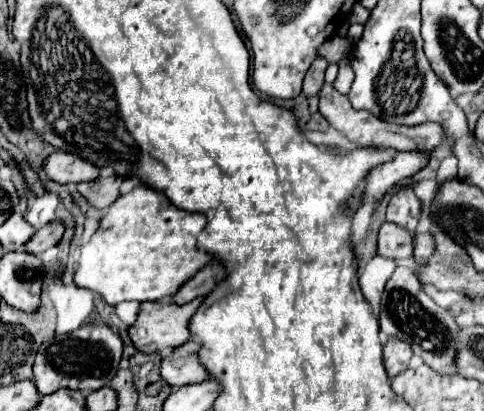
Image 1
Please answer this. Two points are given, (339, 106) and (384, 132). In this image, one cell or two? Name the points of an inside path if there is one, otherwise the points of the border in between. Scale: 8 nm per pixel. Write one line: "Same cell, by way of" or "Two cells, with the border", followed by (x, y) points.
Same cell, by way of (353, 119)

